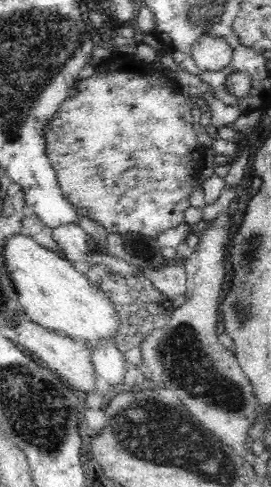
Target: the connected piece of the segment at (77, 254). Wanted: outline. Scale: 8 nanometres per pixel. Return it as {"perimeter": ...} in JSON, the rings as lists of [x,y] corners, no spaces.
{"perimeter":[[[66,223],[66,225],[58,225],[51,228],[52,237],[58,243],[58,246],[64,249],[68,254],[68,261],[78,263],[77,268],[81,268],[88,249],[88,234],[77,223]]]}

